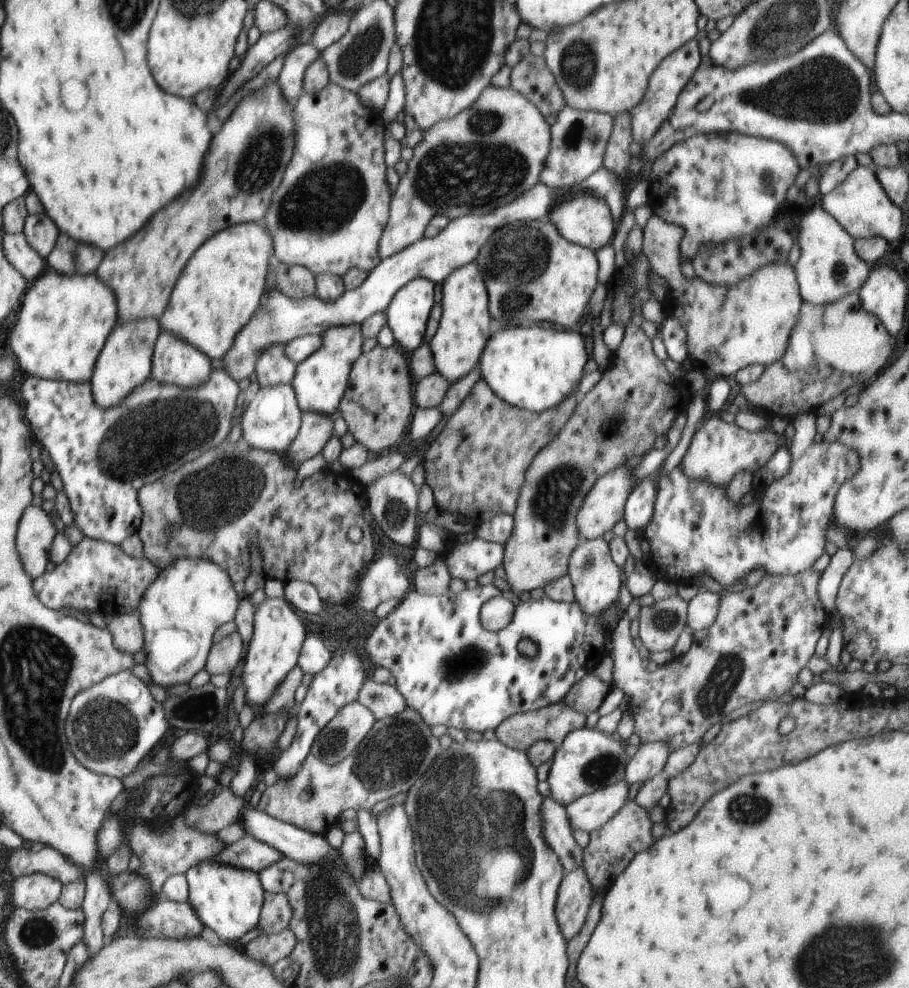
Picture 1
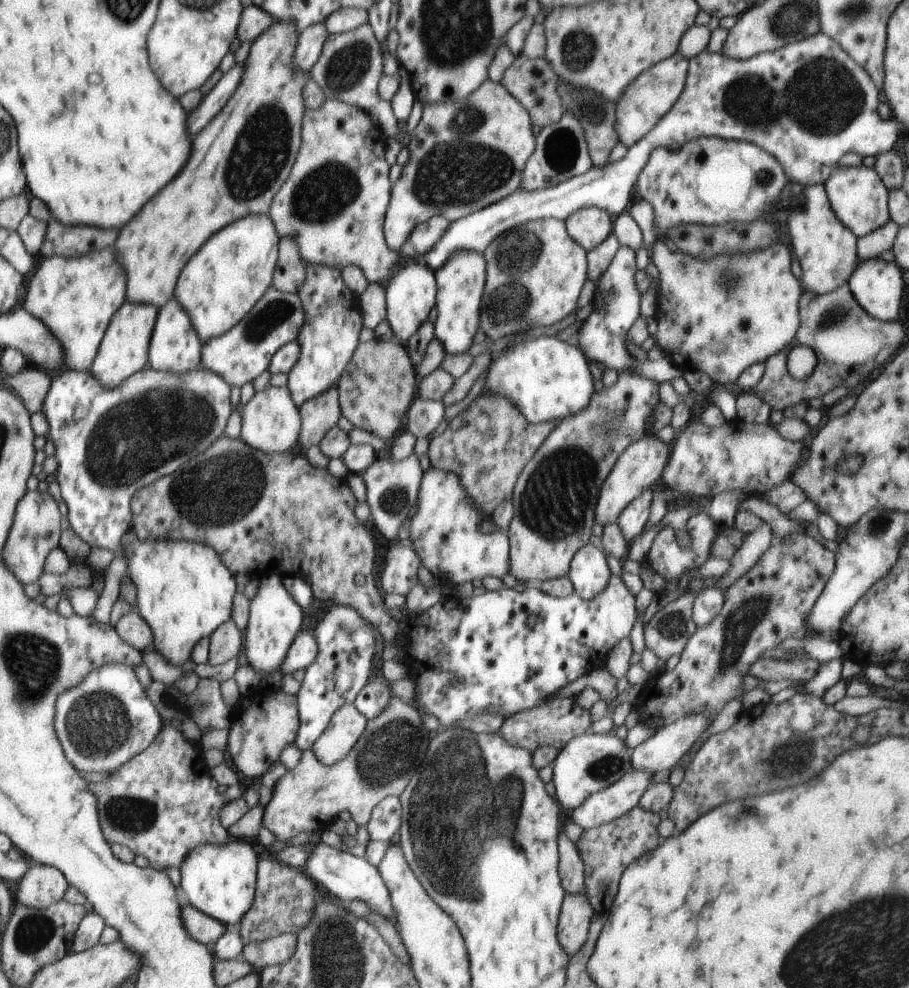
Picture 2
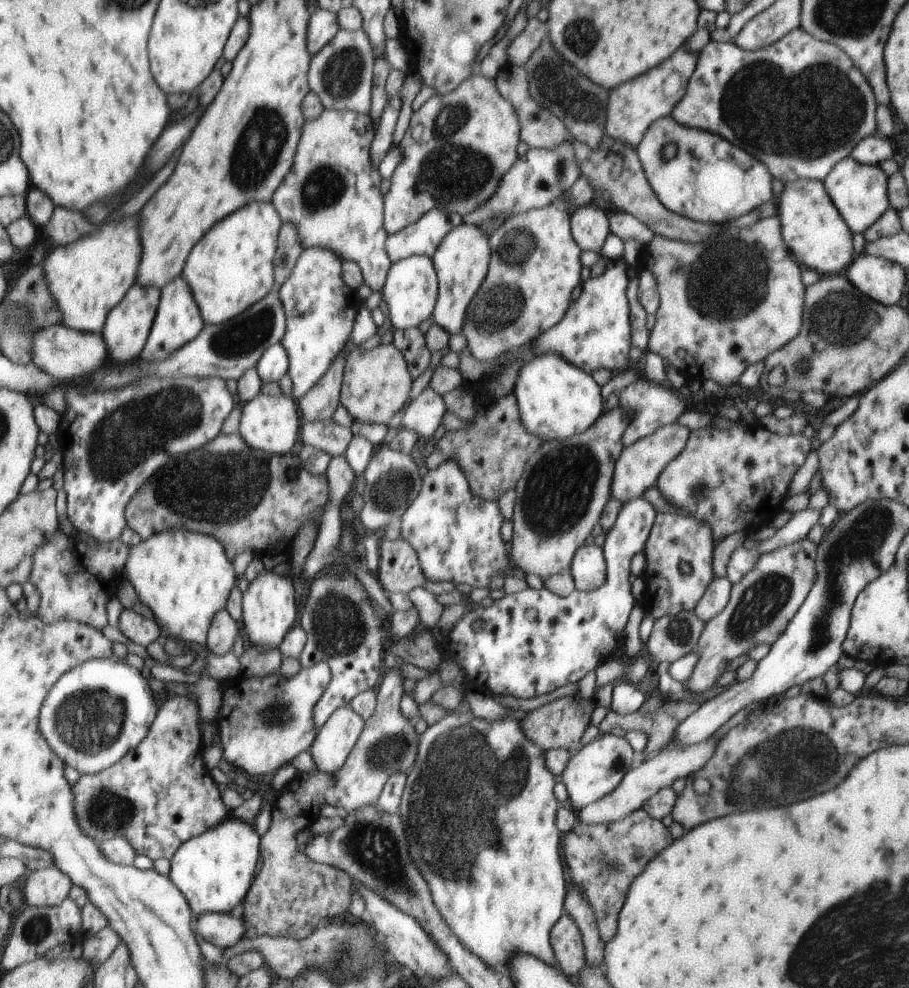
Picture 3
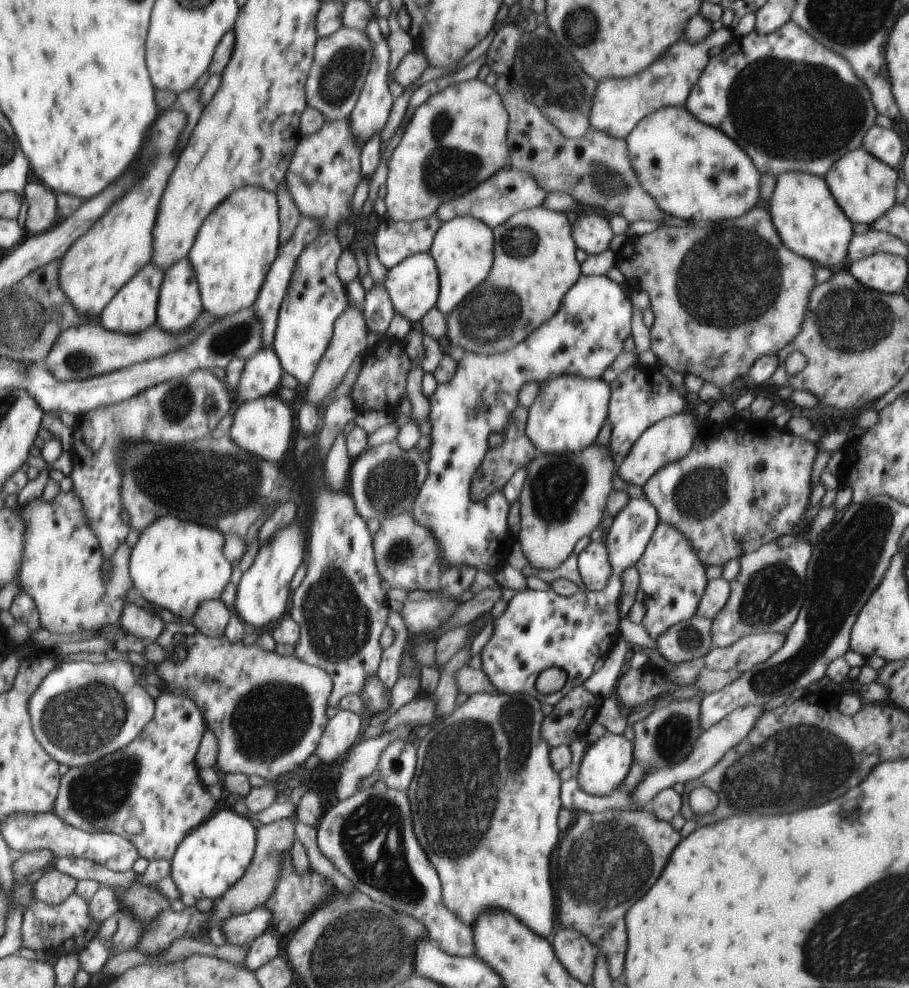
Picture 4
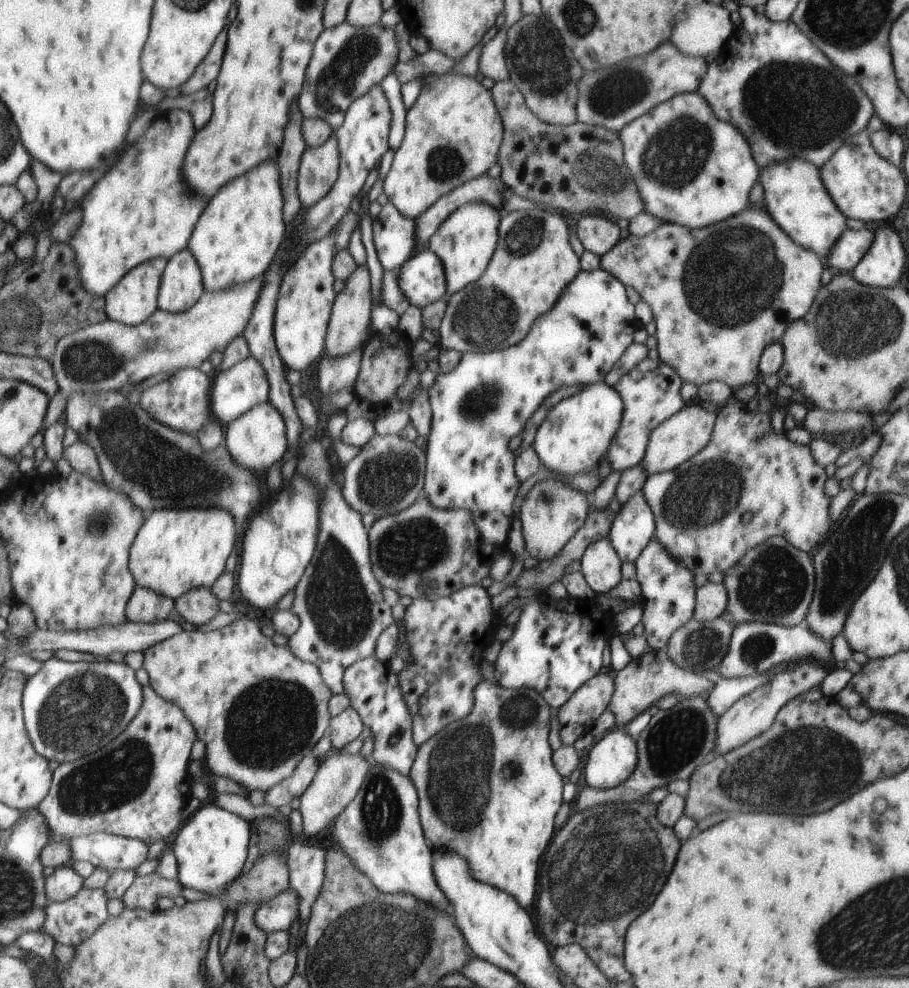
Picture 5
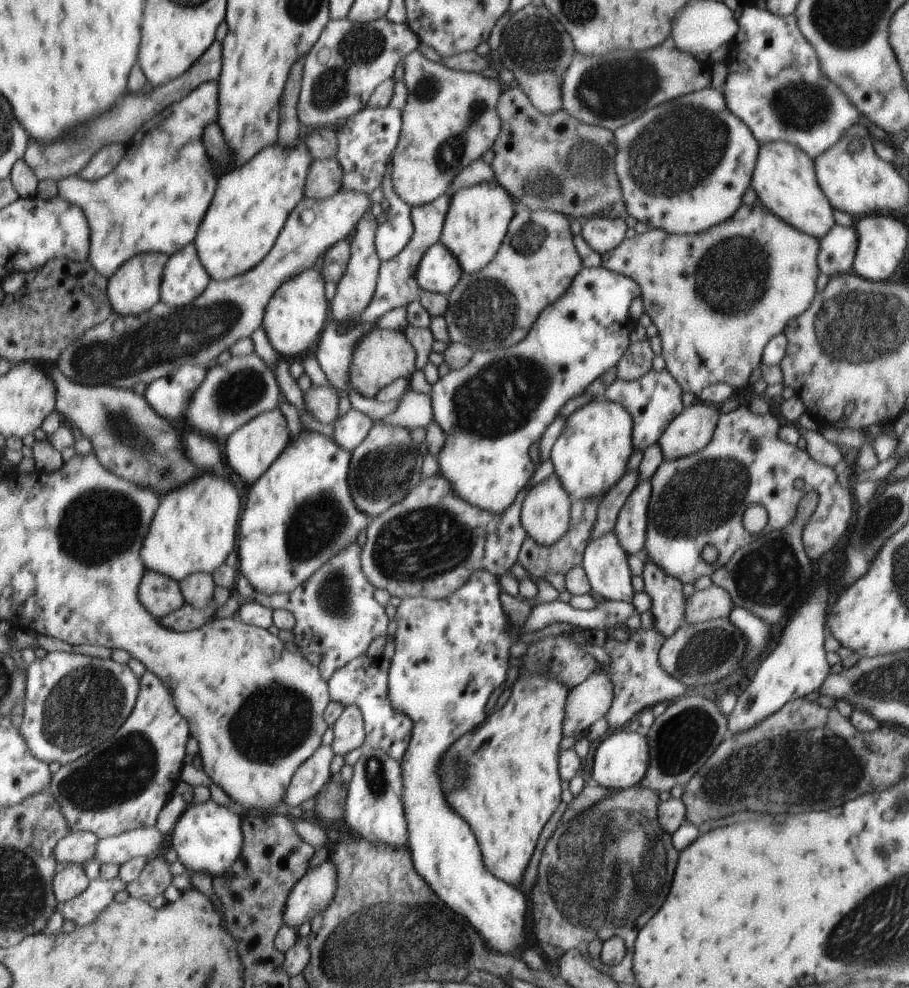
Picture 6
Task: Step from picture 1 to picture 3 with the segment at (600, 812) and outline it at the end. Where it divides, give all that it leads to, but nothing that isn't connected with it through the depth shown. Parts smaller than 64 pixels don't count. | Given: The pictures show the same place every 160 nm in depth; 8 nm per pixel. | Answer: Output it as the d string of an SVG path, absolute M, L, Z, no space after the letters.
M708 737L692 746L672 746L660 751L656 756L644 760L640 766L631 768L610 794L578 810L578 822L585 825L597 825L598 823L609 823L630 816L631 812L642 809L644 804L660 789L671 787L676 779L696 776L697 772L704 768L715 755L718 743L717 738Z

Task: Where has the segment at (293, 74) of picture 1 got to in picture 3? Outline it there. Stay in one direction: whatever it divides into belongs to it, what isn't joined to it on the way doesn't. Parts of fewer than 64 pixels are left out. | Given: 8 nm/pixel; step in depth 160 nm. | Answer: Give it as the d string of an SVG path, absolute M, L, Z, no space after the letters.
M328 9L314 11L307 26L307 49L311 58L328 44L339 30L337 13Z

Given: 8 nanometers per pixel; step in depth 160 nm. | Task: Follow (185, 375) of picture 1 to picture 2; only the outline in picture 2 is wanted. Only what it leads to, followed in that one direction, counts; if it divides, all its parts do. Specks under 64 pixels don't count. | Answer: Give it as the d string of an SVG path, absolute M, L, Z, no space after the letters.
M174 298L157 311L157 319L149 344L149 368L157 371L183 373L193 371L201 363L202 340L196 334L187 312Z

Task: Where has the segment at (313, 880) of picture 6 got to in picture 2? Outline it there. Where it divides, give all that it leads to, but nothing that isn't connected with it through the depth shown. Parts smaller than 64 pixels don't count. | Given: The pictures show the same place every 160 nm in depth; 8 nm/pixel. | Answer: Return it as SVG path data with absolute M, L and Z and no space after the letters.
M192 905L181 908L183 923L188 934L202 944L215 944L215 942L229 929L223 922L200 912Z

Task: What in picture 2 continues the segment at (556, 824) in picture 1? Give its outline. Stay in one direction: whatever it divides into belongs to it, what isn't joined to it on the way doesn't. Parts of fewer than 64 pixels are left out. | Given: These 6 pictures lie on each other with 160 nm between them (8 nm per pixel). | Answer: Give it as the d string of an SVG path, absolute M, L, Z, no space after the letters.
M564 826L559 829L558 848L559 848L559 875L566 895L585 894L585 868L578 854L576 845L565 834Z

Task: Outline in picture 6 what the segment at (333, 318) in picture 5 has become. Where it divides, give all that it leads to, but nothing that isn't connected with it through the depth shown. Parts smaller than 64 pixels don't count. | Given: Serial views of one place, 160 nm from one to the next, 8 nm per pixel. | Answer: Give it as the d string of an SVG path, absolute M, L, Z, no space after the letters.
M366 212L366 215L362 216L362 219L356 226L354 238L349 241L352 248L350 261L348 262L344 276L337 283L336 296L331 301L331 310L334 316L332 324L336 324L340 328L344 325L356 323L356 316L362 314L374 297L381 266L374 244L374 236L376 235L376 230L378 230L379 223L379 218L375 219L372 212Z

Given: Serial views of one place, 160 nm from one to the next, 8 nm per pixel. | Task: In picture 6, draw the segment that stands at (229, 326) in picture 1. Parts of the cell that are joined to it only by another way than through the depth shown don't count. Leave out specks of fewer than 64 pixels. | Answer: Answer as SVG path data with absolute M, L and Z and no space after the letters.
M303 139L296 148L280 148L276 143L264 148L264 152L258 152L246 164L234 168L232 172L217 179L212 203L193 241L200 263L211 280L230 280L230 278L246 274L262 263L274 247L286 223L286 218L291 211L294 211L296 204L304 198L304 184L312 162L313 159Z

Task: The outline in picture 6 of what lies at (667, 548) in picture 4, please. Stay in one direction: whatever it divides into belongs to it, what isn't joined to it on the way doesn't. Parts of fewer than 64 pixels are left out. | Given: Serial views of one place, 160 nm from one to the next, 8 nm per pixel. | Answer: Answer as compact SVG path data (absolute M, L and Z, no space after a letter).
M648 560L642 574L645 592L650 596L650 612L654 619L654 630L665 639L674 636L686 624L686 598L683 583L668 576L660 566Z

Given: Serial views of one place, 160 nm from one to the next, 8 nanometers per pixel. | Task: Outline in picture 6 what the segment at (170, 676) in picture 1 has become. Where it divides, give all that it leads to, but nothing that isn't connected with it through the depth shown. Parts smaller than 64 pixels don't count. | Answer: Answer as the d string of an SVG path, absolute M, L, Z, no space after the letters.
M204 474L161 499L140 548L144 570L180 582L196 573L212 575L236 544L240 496L234 484L218 474Z

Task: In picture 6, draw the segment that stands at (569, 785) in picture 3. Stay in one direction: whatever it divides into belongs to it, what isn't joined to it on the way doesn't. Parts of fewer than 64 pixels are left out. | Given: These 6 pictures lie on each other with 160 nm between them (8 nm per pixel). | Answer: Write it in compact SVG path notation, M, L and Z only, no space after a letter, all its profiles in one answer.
M626 727L606 736L594 754L592 778L596 784L610 791L626 791L637 786L648 768L648 742L638 732L630 732Z

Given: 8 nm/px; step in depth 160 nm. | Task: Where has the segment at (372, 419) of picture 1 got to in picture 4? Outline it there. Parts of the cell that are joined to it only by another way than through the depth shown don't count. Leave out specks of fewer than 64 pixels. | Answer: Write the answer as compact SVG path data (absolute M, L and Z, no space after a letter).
M383 336L364 353L363 365L351 390L349 401L356 404L359 412L382 411L393 417L399 408L399 400L406 394L407 374L411 362L404 343L395 338Z

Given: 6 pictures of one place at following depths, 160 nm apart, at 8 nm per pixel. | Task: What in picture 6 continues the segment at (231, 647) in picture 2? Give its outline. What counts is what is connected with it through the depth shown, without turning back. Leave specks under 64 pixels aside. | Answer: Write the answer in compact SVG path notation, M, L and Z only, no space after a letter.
M196 573L179 582L186 604L198 609L208 608L214 602L215 583L210 574Z

